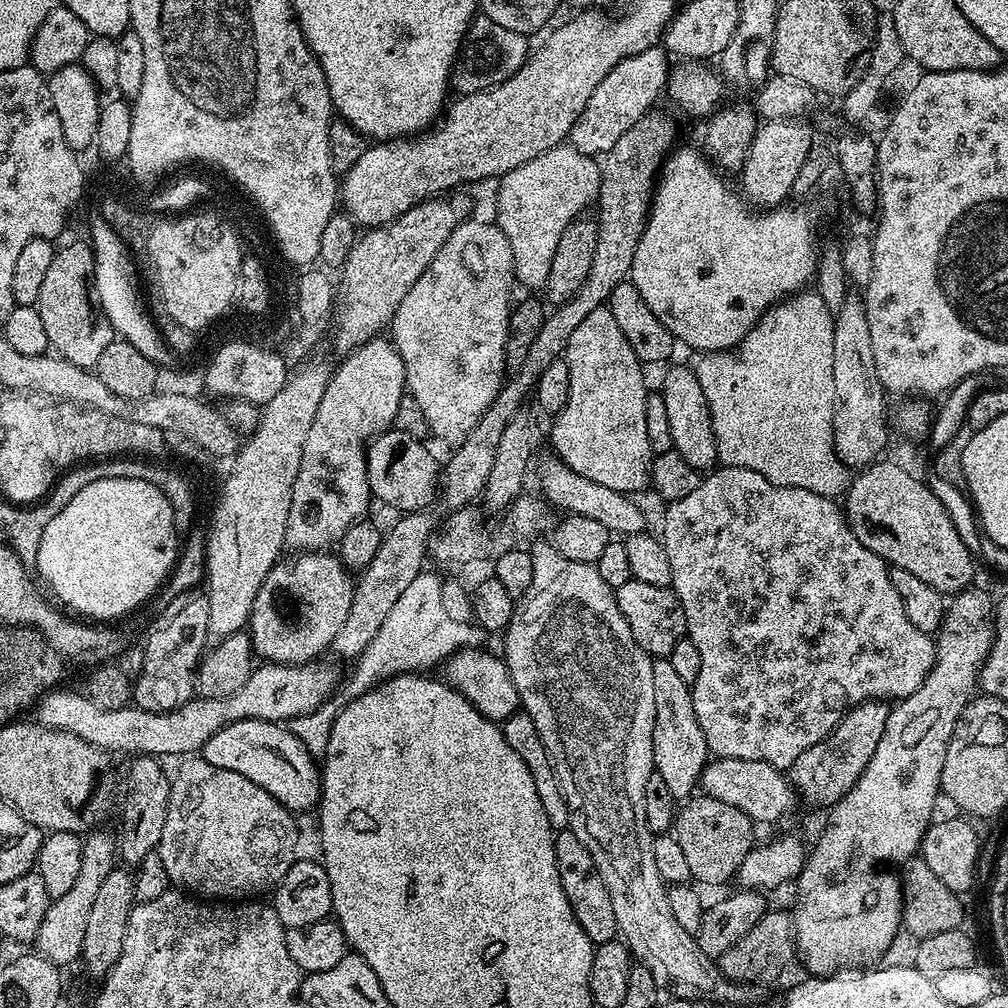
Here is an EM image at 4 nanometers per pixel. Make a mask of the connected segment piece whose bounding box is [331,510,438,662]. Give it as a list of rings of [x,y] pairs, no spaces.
[[[432,510],[406,512],[399,517],[400,521],[392,529],[383,533],[378,554],[374,554],[374,562],[359,573],[358,581],[354,586],[350,614],[346,614],[346,622],[334,634],[331,651],[345,656],[348,662],[355,661],[356,657],[374,642],[374,634],[378,634],[382,622],[386,622],[386,614],[398,602],[398,597],[418,578],[425,567],[424,560],[428,556],[428,540],[438,527],[438,516]]]

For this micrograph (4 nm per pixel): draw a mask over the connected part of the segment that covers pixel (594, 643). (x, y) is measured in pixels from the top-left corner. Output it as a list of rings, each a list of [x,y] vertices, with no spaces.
[[[550,542],[531,545],[532,561],[534,562],[534,578],[530,581],[530,590],[526,590],[524,596],[515,601],[512,610],[512,621],[502,633],[504,639],[504,652],[502,659],[508,666],[508,673],[514,682],[514,686],[520,695],[520,706],[527,712],[530,718],[534,718],[534,726],[538,726],[538,734],[548,751],[548,757],[552,759],[552,768],[556,771],[556,777],[560,783],[560,789],[564,791],[564,797],[568,803],[568,819],[570,830],[590,850],[598,870],[602,874],[602,882],[610,890],[610,906],[614,906],[614,918],[619,935],[623,943],[628,945],[629,952],[639,963],[647,966],[650,974],[654,974],[654,982],[669,997],[678,1000],[706,1000],[720,1004],[748,1004],[752,1000],[753,985],[728,979],[720,970],[719,963],[713,957],[702,954],[695,935],[682,930],[674,913],[670,910],[670,898],[668,888],[663,878],[658,874],[654,864],[654,850],[652,841],[654,833],[646,826],[646,778],[654,771],[652,766],[652,755],[654,754],[654,670],[652,669],[653,657],[634,642],[634,634],[630,634],[630,625],[626,618],[622,618],[622,610],[618,610],[616,594],[612,587],[602,582],[602,574],[594,564],[583,564],[582,562],[570,562],[556,553],[556,547]]]

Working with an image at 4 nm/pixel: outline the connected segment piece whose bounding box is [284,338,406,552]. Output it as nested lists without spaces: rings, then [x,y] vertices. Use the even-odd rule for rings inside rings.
[[[391,339],[367,340],[343,359],[340,365],[335,365],[326,386],[326,394],[322,394],[318,414],[314,414],[314,423],[310,425],[306,446],[302,446],[302,466],[298,470],[298,478],[294,478],[290,514],[284,535],[287,547],[296,548],[292,550],[319,552],[331,549],[343,538],[350,525],[357,524],[369,515],[368,503],[373,503],[374,497],[368,485],[366,442],[393,427],[399,403],[406,393],[404,360],[397,354],[396,345]]]

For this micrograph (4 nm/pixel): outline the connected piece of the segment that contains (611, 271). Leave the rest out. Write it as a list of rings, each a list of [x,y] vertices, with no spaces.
[[[653,110],[638,122],[634,122],[634,126],[630,126],[630,130],[626,130],[626,134],[622,134],[622,138],[618,138],[618,142],[614,142],[614,146],[610,146],[610,150],[603,153],[600,164],[600,193],[598,197],[600,216],[598,215],[596,226],[598,246],[594,246],[594,263],[590,265],[590,274],[586,274],[586,282],[582,282],[582,290],[578,290],[578,294],[574,294],[574,298],[570,298],[564,304],[555,305],[545,315],[542,330],[538,330],[538,335],[534,337],[534,343],[531,344],[529,352],[526,353],[526,359],[522,362],[522,366],[514,370],[507,382],[500,388],[494,402],[490,402],[490,406],[486,406],[486,414],[482,414],[482,418],[478,418],[474,430],[465,434],[464,439],[457,447],[460,449],[445,464],[443,461],[442,500],[444,496],[445,509],[466,508],[475,505],[483,497],[486,478],[489,477],[490,470],[493,469],[494,458],[497,457],[498,442],[501,441],[506,424],[514,418],[516,413],[521,411],[520,403],[527,396],[529,399],[533,395],[542,370],[546,370],[546,366],[550,366],[550,362],[563,357],[564,347],[570,342],[570,334],[574,334],[574,330],[578,330],[578,325],[585,320],[586,314],[591,314],[593,310],[605,307],[614,286],[618,286],[623,280],[631,277],[634,266],[634,250],[638,250],[638,242],[648,224],[648,214],[652,211],[652,201],[658,177],[661,175],[664,161],[668,159],[677,144],[675,122],[670,117],[663,116],[660,110]]]

